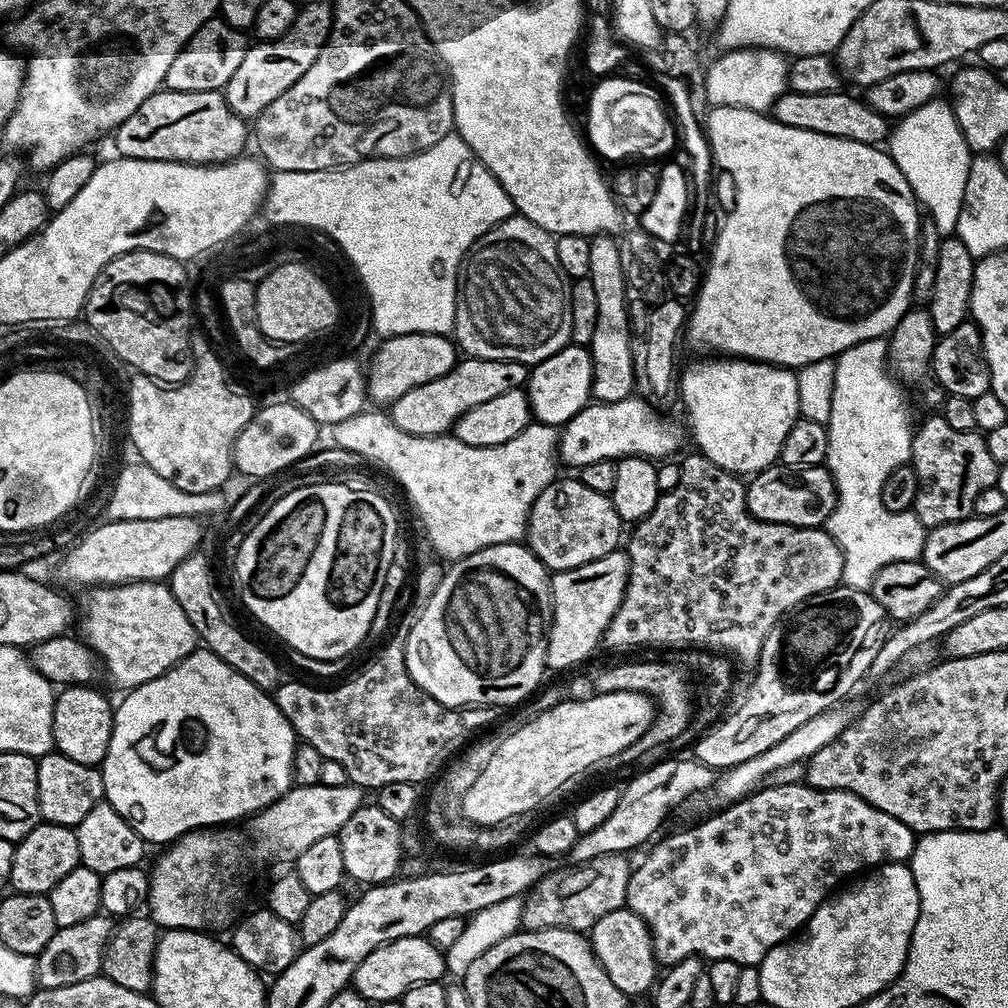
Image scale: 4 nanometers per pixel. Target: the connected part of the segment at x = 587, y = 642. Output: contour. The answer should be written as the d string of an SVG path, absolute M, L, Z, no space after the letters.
M617 550L598 558L594 562L586 562L586 566L578 566L574 570L552 572L552 619L548 627L548 668L551 671L564 672L575 664L580 664L592 651L601 647L604 631L610 626L628 585L628 554Z

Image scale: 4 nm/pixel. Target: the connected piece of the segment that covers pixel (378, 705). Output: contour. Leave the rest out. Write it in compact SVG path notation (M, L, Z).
M400 634L385 646L384 653L361 676L337 688L315 688L300 680L285 679L277 686L274 699L297 737L303 743L314 746L324 759L339 762L346 769L349 781L365 790L378 790L390 782L423 785L423 780L447 758L448 752L454 751L471 732L486 727L497 712L492 706L447 708L442 706L442 702L430 698L430 694L423 692L406 670L404 636Z

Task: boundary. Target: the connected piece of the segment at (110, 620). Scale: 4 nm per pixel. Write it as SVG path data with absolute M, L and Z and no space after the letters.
M133 580L126 584L105 584L92 586L78 600L78 628L84 643L90 645L99 656L103 671L118 687L131 690L169 672L182 658L197 651L198 637L186 610L178 606L171 587L158 580Z

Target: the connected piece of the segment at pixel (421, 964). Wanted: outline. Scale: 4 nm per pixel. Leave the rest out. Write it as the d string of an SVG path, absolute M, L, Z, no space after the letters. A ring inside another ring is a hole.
M427 935L407 936L394 942L386 942L374 950L374 954L366 954L362 966L358 966L354 977L356 991L370 1002L382 1000L399 1000L416 984L425 984L431 980L440 982L444 976L445 953L432 945Z

